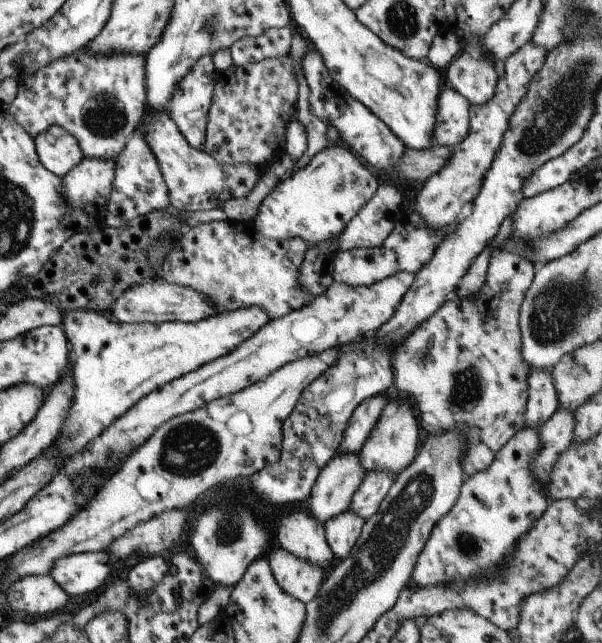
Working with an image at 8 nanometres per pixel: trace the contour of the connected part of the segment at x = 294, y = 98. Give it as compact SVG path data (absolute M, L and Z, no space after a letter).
M288 54L244 67L233 65L219 75L208 114L203 152L212 154L222 165L266 165L272 152L282 147L287 125L297 118L299 81L296 79L294 60Z

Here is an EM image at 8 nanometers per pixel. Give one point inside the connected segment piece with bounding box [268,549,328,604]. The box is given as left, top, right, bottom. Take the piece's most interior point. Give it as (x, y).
(299, 579)

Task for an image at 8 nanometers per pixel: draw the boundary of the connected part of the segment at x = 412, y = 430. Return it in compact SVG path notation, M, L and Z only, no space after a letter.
M393 392L389 402L382 410L378 423L372 428L368 439L358 454L359 462L366 474L384 472L399 475L416 459L422 439L422 429L412 406L406 400L400 400Z

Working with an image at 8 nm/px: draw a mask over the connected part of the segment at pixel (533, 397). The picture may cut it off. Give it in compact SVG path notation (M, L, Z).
M530 371L528 376L525 427L538 429L559 410L557 393L550 371Z

